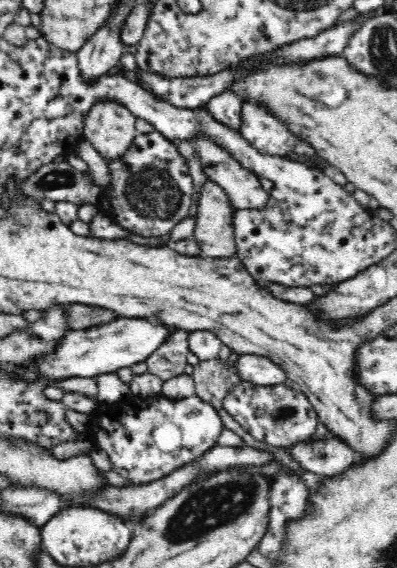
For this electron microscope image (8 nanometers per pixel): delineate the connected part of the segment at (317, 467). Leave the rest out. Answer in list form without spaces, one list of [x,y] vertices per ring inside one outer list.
[[[330,436],[326,442],[312,438],[310,441],[294,444],[284,450],[304,470],[322,477],[338,478],[356,462],[355,453],[335,436]]]

